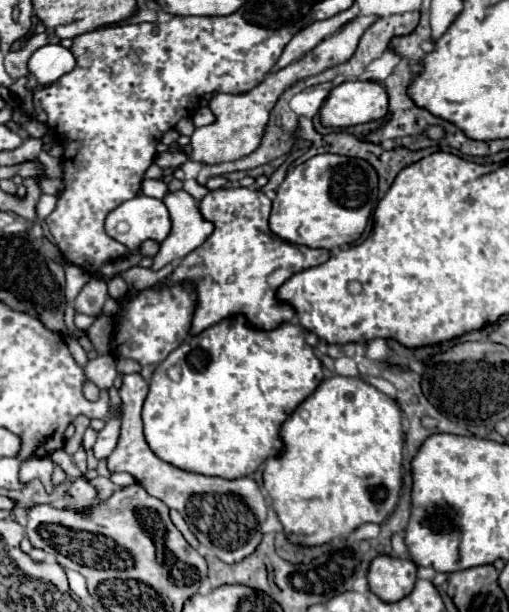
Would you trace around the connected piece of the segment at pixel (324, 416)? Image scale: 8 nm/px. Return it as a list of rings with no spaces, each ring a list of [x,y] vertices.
[[[331,376],[297,406],[281,426],[283,452],[267,458],[263,486],[273,498],[273,508],[291,542],[301,546],[321,546],[333,538],[349,536],[363,522],[381,524],[395,508],[401,490],[403,462],[403,426],[397,402],[361,376]]]

